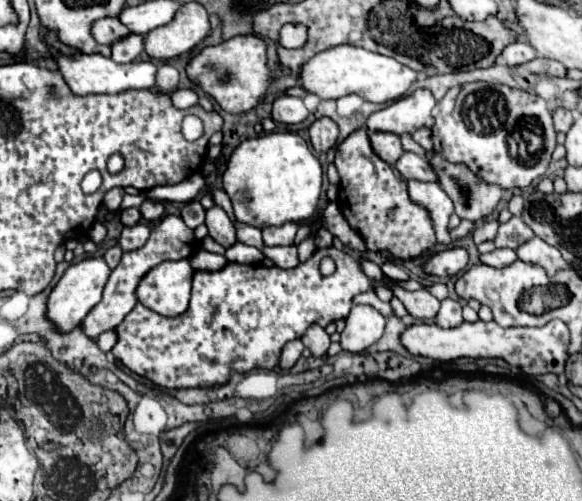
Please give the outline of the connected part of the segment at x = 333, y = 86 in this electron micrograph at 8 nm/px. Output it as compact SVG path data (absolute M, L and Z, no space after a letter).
M335 46L331 50L313 56L301 70L301 82L307 92L315 92L319 98L341 98L347 94L359 94L369 102L391 102L401 98L417 80L417 72L391 60L389 56L369 52L359 46Z

